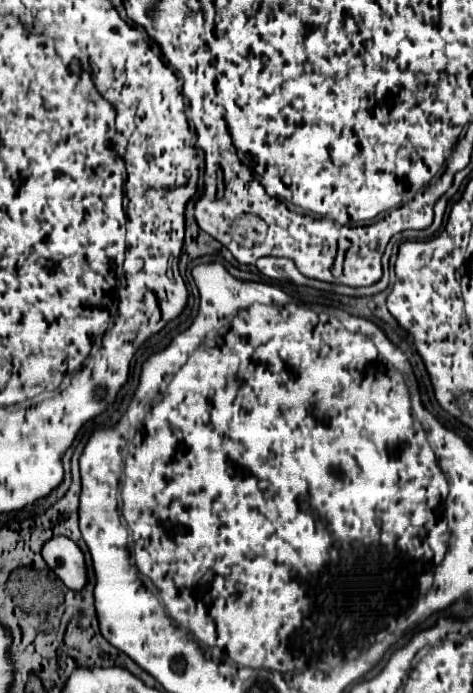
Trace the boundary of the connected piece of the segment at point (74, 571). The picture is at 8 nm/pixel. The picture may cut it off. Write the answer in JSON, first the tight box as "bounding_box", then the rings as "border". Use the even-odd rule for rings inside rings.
{"bounding_box":[42,536,86,590],"border":[[[66,536],[50,538],[42,546],[42,558],[54,570],[54,574],[72,590],[80,590],[86,584],[86,562],[82,550]]]}

